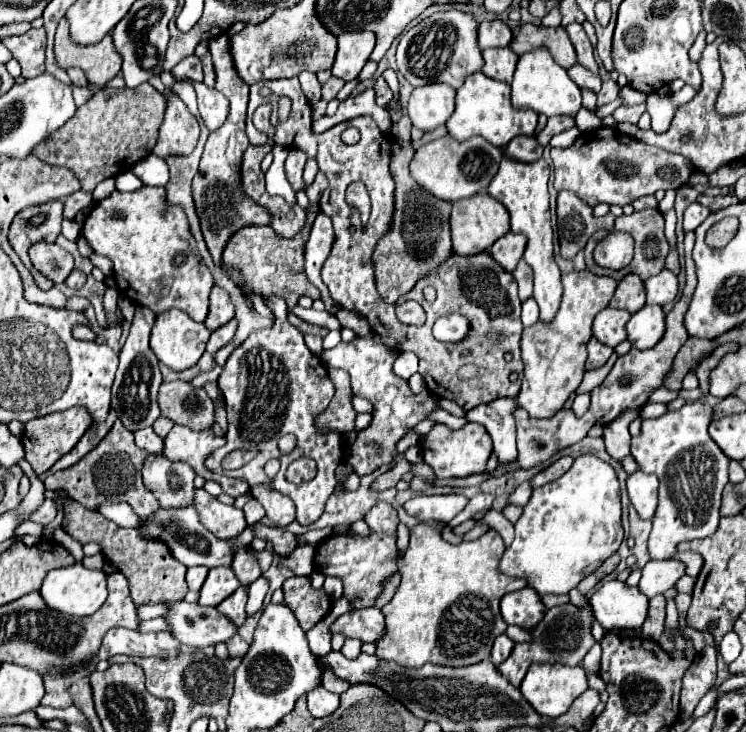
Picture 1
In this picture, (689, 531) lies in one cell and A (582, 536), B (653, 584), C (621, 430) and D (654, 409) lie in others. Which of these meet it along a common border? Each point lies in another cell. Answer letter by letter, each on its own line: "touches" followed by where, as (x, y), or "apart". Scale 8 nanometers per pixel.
A: apart
B: touches (661, 559)
C: touches (630, 445)
D: touches (656, 417)

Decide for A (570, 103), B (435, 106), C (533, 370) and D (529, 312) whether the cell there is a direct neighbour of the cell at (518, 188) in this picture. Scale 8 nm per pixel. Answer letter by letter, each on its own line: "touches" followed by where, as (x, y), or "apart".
A: apart
B: apart
C: touches (559, 305)
D: touches (537, 307)

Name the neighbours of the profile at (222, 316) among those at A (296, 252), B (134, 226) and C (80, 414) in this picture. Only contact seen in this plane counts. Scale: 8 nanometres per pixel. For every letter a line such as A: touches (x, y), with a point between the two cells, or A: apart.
A: apart
B: touches (208, 303)
C: apart

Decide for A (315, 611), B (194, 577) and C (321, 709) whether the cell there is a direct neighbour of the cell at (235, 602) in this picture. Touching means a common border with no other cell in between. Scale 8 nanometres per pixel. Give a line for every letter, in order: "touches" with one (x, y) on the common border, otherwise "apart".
A: apart
B: apart
C: apart

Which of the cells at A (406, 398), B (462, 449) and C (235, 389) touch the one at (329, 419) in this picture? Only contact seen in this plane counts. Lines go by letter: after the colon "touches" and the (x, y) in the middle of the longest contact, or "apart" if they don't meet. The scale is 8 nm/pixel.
A: touches (349, 376)
B: apart
C: touches (326, 407)

